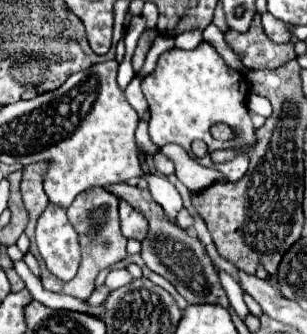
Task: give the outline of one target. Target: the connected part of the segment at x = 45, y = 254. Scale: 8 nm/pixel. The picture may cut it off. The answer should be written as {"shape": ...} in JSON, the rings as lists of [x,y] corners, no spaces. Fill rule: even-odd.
{"shape":[[[48,204],[46,212],[38,218],[35,241],[42,259],[54,276],[62,280],[74,278],[80,264],[80,246],[78,234],[70,226],[64,208]]]}

